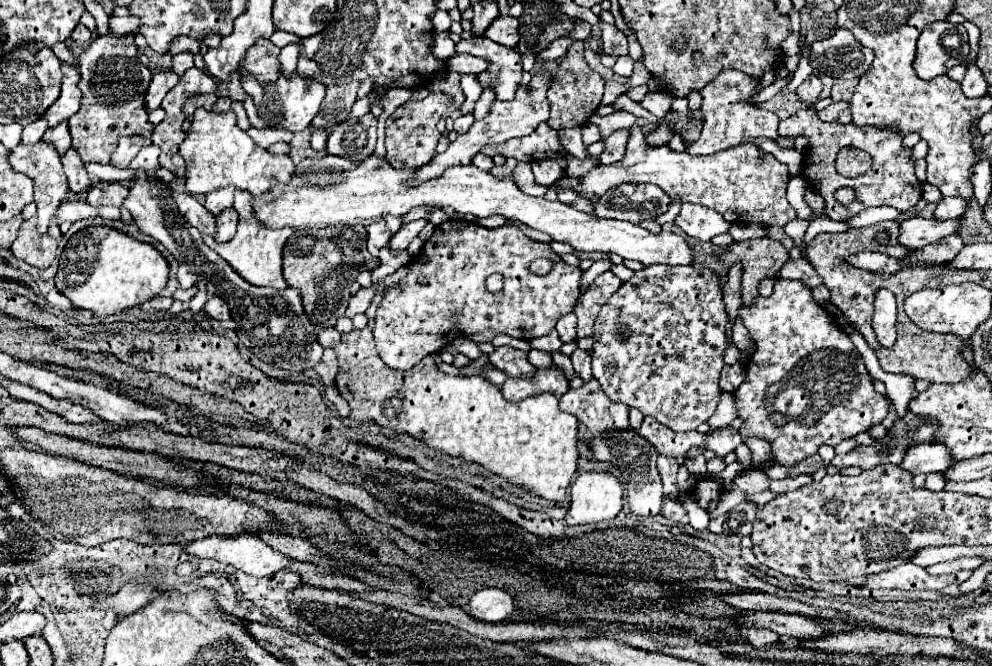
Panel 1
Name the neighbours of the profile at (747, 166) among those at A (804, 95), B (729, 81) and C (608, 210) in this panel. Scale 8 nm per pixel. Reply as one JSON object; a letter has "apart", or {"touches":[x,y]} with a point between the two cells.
{"A":"apart","B":{"touches":[713,152]},"C":{"touches":[639,184]}}

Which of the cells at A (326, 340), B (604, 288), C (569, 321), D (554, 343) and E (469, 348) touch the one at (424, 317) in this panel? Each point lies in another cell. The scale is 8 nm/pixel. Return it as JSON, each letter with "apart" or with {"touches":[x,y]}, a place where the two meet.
{"A":"apart","B":{"touches":[576,303]},"C":{"touches":[560,317]},"D":{"touches":[541,336]},"E":{"touches":[465,338]}}

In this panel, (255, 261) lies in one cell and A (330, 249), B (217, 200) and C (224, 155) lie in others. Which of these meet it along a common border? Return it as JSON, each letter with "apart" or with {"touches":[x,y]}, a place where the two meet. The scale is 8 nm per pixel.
{"A":{"touches":[281,260]},"B":{"touches":[233,198]},"C":{"touches":[245,191]}}

